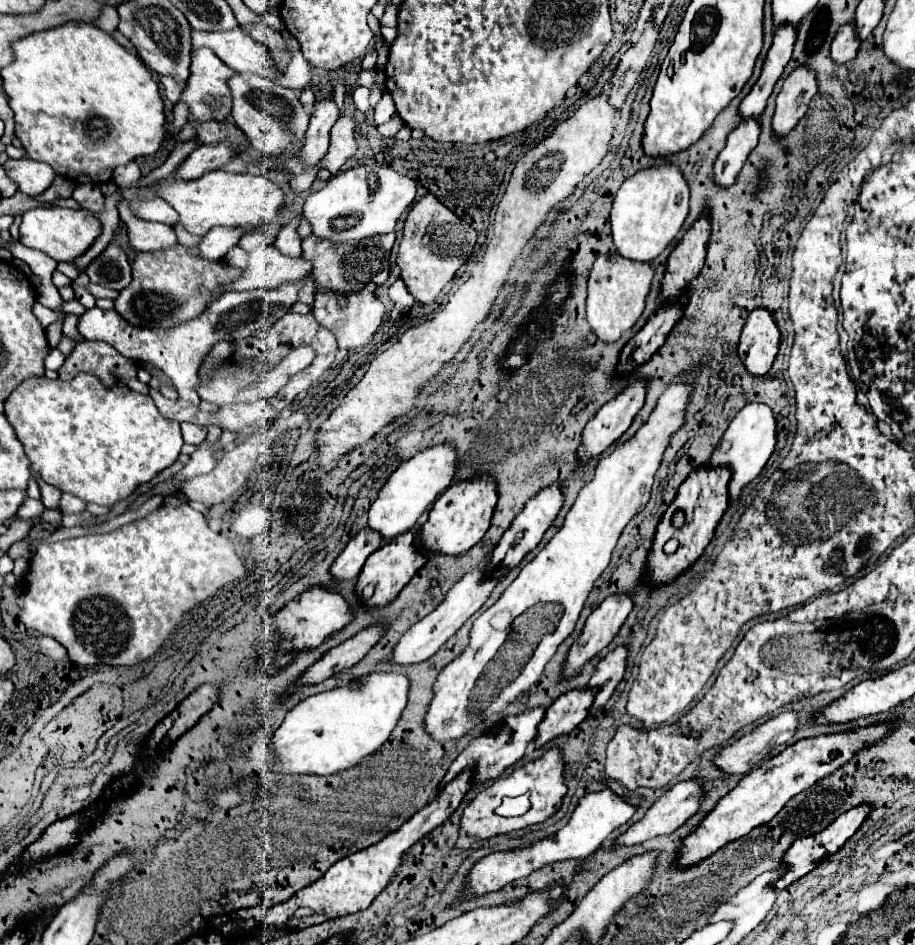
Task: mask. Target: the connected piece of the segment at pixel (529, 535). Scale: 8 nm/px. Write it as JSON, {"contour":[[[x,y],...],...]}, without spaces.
{"contour":[[[552,483],[546,489],[538,491],[526,503],[526,507],[520,511],[520,515],[512,521],[512,525],[506,529],[506,533],[502,535],[500,543],[494,547],[494,565],[510,565],[510,569],[516,567],[524,559],[524,555],[528,551],[532,551],[540,543],[542,535],[552,525],[552,521],[560,513],[562,505],[564,505],[564,485],[562,483]]]}

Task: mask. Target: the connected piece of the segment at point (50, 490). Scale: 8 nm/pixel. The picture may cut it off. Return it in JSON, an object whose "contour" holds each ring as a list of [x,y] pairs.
{"contour":[[[33,473],[32,477],[39,484],[40,493],[42,493],[42,497],[40,497],[42,505],[44,505],[46,509],[58,509],[58,501],[60,501],[60,495],[62,495],[62,493],[60,493],[56,487],[52,487],[52,485],[44,483],[38,474]]]}

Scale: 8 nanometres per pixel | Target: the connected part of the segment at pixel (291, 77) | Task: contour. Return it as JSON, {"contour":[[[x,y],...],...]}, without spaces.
{"contour":[[[287,30],[282,31],[281,35],[288,47],[291,61],[284,69],[284,75],[276,77],[274,83],[300,91],[310,85],[310,65],[304,59],[298,41]]]}

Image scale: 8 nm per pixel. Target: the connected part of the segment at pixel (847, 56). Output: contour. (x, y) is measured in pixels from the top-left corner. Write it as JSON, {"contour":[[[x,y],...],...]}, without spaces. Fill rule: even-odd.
{"contour":[[[848,21],[846,25],[842,25],[832,41],[832,59],[836,63],[848,63],[850,59],[856,57],[858,53],[858,47],[860,47],[860,37],[856,33],[856,27],[854,27],[854,21]]]}

